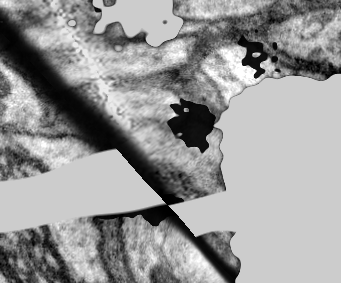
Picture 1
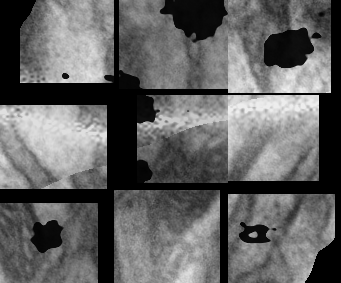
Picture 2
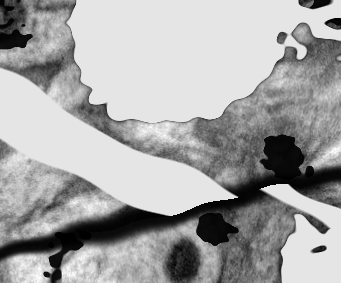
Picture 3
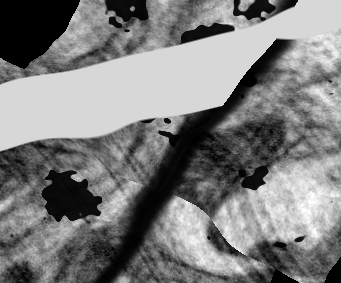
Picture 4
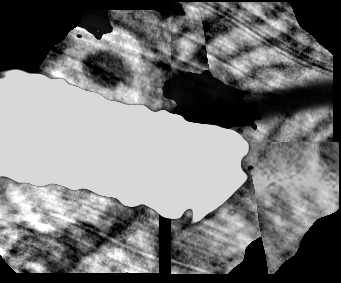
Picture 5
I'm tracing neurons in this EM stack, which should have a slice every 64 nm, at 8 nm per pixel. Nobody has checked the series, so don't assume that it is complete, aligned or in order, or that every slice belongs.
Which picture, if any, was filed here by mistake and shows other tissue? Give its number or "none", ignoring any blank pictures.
none

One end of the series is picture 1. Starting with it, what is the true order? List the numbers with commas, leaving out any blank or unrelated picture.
1, 2, 4, 3, 5

